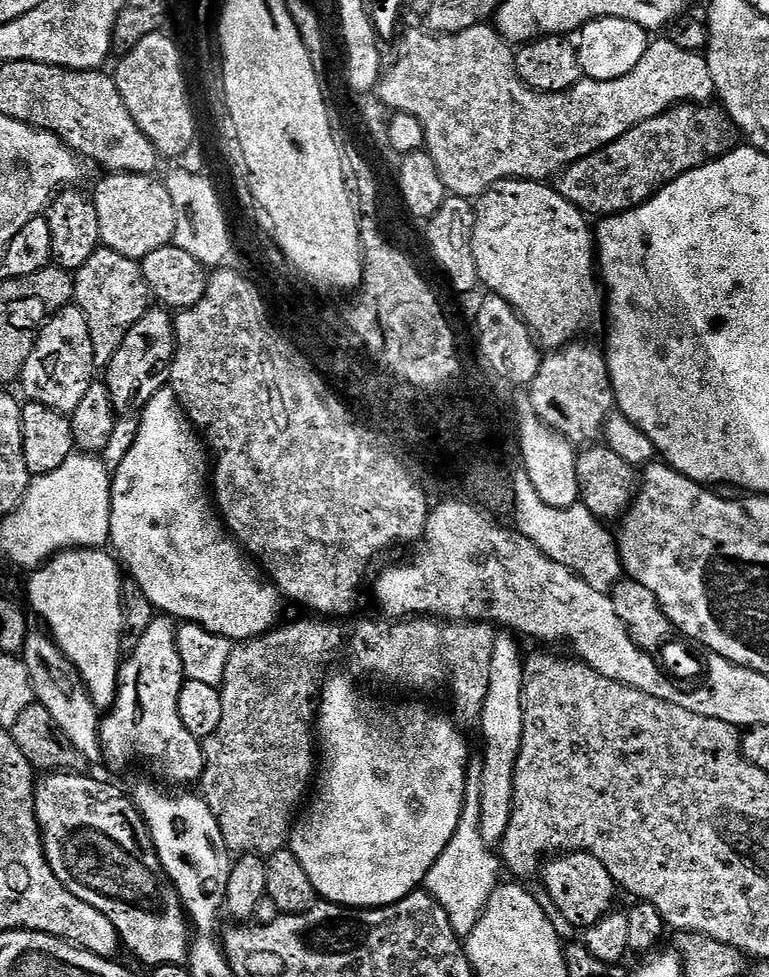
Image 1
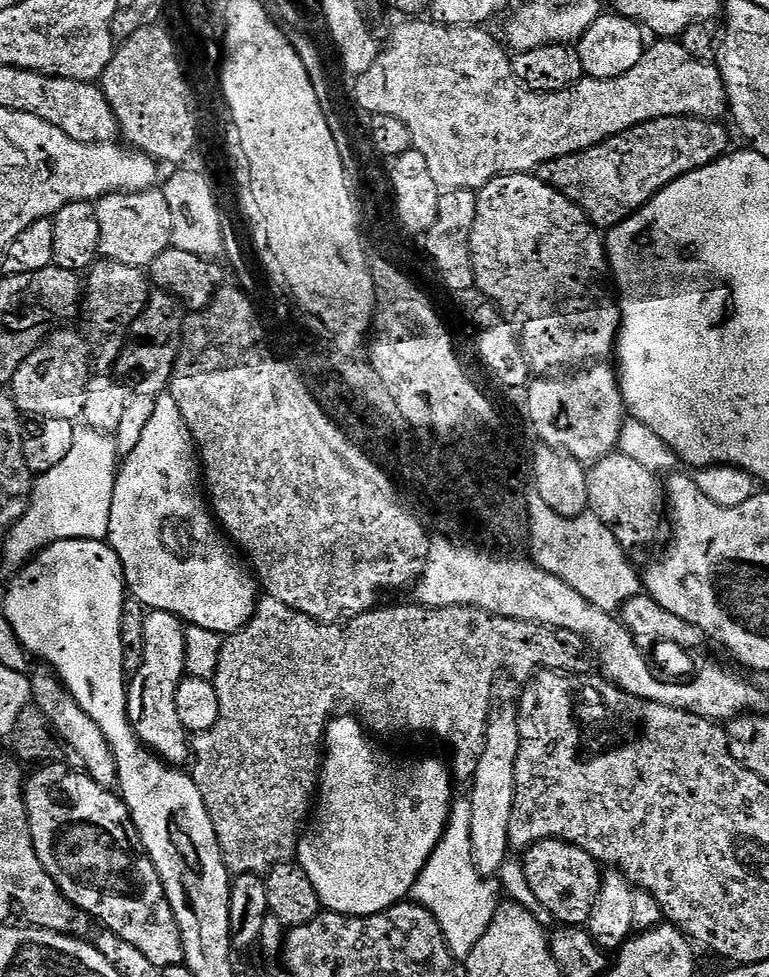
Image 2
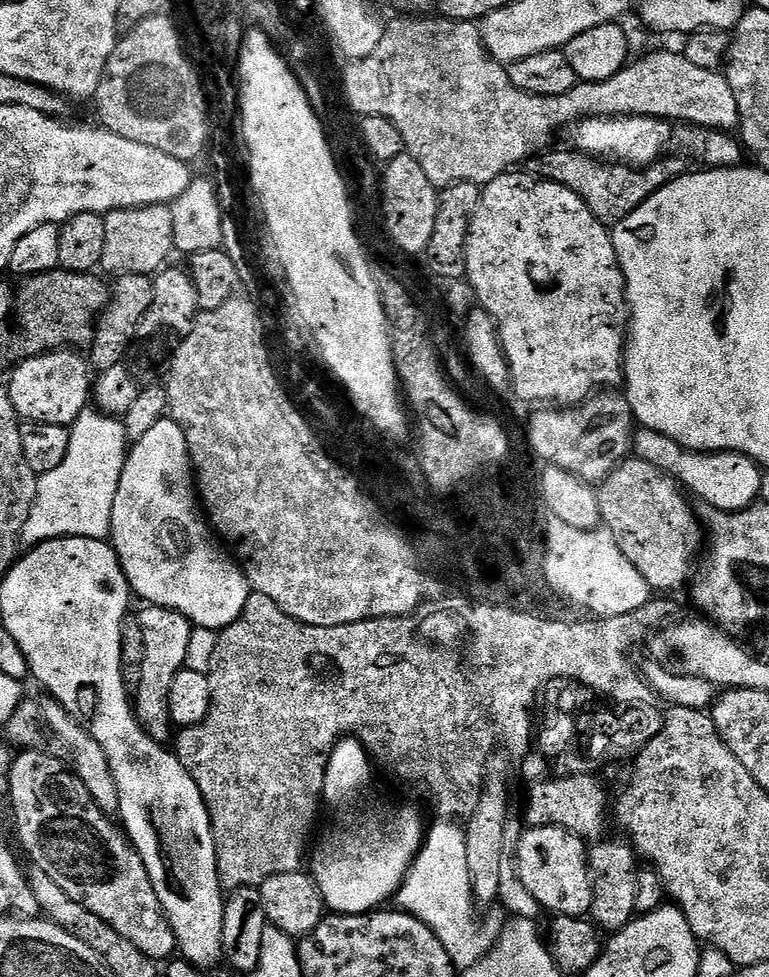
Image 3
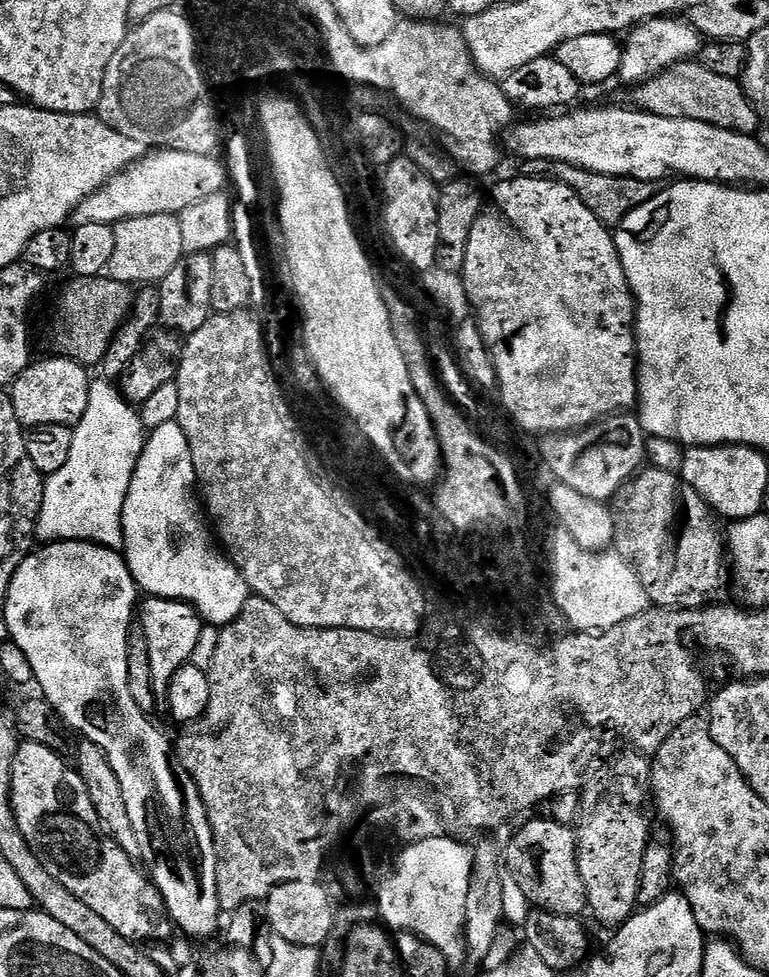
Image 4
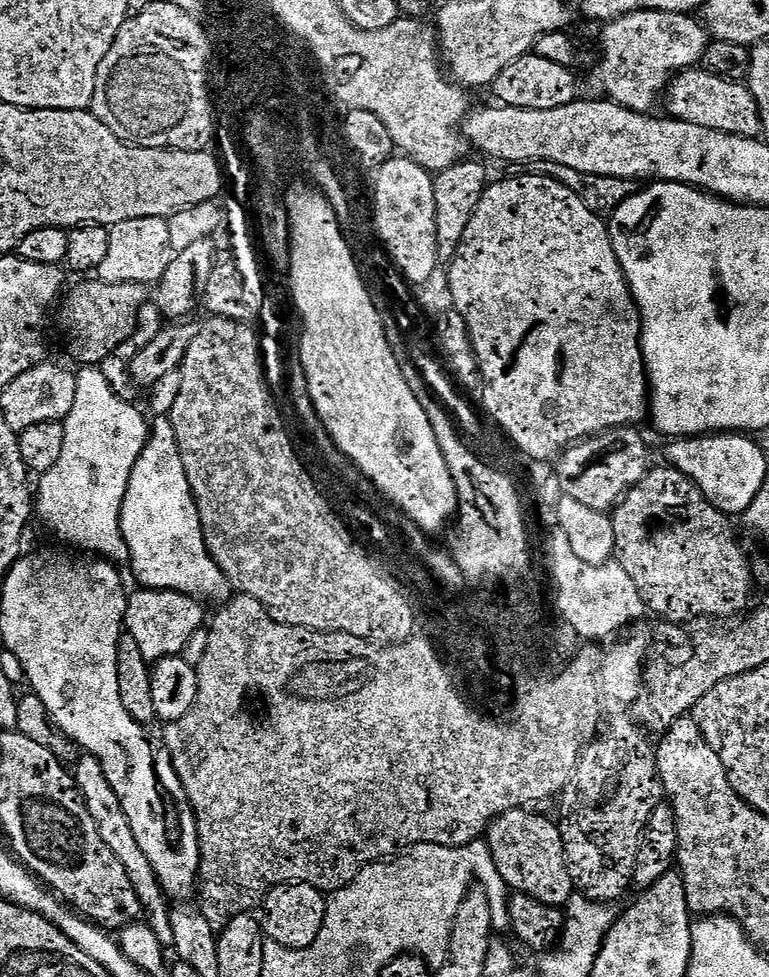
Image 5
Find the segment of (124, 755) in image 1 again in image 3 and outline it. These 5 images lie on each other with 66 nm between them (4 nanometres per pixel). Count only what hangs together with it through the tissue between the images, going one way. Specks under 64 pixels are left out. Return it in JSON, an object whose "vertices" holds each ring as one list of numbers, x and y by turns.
{"vertices":[[148,606,145,609,145,612,139,613,145,638,145,656,141,682,134,688,134,711,145,732,164,742,167,741,167,736,174,732,170,714,170,686,174,686,174,678,186,662,186,648,190,646,190,634,194,625,182,613,169,608]]}

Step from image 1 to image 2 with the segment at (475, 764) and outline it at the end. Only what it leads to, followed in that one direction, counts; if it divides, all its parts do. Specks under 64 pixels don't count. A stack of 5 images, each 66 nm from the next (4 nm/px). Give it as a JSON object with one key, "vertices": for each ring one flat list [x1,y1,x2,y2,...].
{"vertices":[[462,794,453,801,443,838,420,871,412,891,413,899,439,922,449,952,458,960,467,959,478,939,489,928,500,900,497,881,483,877,474,866,470,827,470,800,466,794]]}

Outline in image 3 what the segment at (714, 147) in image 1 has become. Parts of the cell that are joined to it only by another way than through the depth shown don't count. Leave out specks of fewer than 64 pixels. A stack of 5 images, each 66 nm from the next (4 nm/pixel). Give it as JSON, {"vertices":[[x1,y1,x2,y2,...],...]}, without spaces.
{"vertices":[[545,151,543,154,527,161,526,168,531,175,542,180,553,180,556,184,566,186,586,202,586,206,605,226,615,226,624,220,642,202,646,202,660,188,665,188,671,180,685,171,680,160,661,158,647,166,633,166,619,162,609,162,603,158,588,156,584,152]]}

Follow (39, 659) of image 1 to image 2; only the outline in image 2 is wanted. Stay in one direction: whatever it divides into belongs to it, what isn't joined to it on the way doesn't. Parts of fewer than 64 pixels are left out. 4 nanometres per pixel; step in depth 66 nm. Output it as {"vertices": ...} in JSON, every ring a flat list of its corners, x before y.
{"vertices":[[40,666,40,669,36,673,34,672,31,673,30,679,35,707,39,708,42,714,46,714,46,718,52,723,52,729,61,741,67,747,68,744,72,747,73,754,81,760,79,763,82,765,83,771,87,772,90,778,94,778,94,782,98,782,98,786,115,789,120,783,116,759,112,753,112,747,108,745,98,726,98,722,90,719,86,710,82,710,78,706,75,698,68,693,68,687,63,684,51,667]]}

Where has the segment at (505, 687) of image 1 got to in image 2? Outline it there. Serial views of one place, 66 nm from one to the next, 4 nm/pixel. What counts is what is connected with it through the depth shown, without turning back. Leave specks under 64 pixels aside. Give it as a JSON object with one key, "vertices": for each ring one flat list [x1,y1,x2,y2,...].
{"vertices":[[497,707,489,715,488,725,484,731,484,749,478,758,478,770,472,775,470,790,467,796,471,805,470,845,473,846,474,866,485,878,495,877,495,872,504,864,510,853,510,814,514,814,514,798,516,797,516,763,520,749,520,718,515,707]]}

